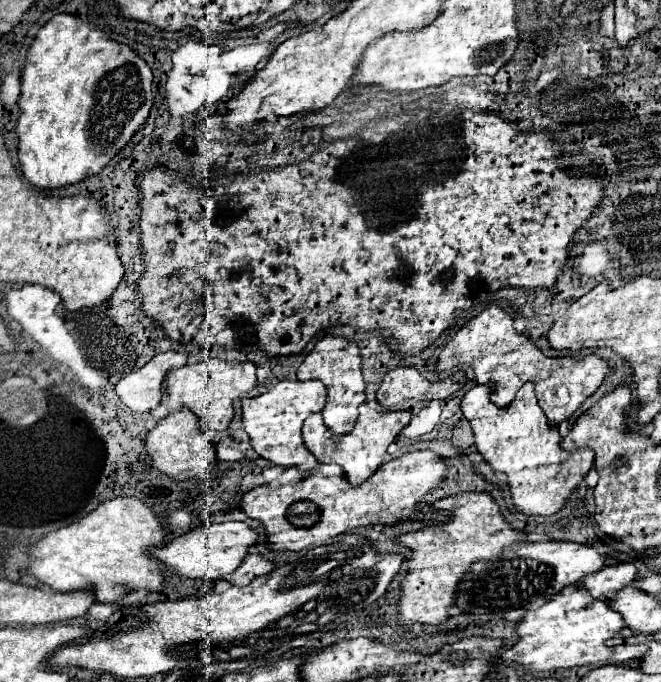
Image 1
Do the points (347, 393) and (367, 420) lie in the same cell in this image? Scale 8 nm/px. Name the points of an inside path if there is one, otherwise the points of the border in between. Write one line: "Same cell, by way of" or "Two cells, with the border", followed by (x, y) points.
Two cells, with the border (322, 412), (324, 425), (339, 436), (344, 436), (354, 430), (360, 405), (366, 402)

